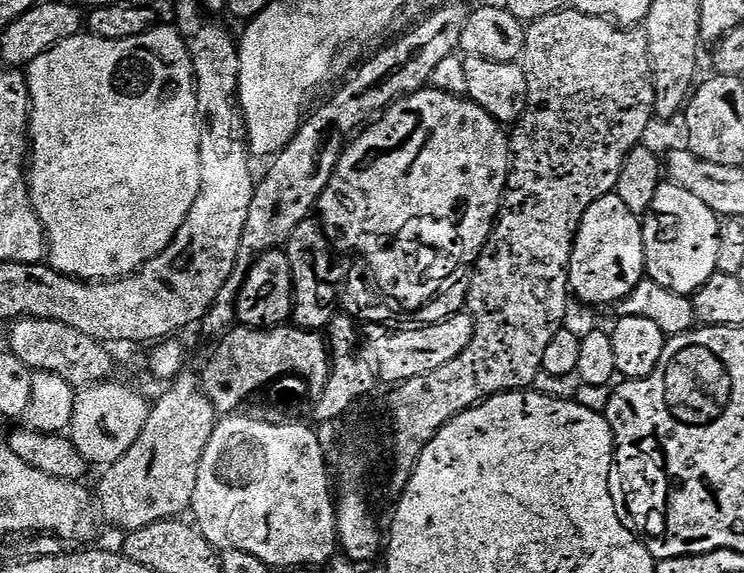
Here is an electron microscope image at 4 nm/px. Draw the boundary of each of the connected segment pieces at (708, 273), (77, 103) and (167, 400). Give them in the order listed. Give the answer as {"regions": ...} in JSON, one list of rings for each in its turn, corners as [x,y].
{"regions":[[[[671,182],[661,183],[647,216],[643,217],[644,270],[647,279],[674,290],[674,294],[691,297],[718,271],[720,222],[706,202],[694,198],[690,190]]],[[[157,26],[146,34],[134,38],[111,40],[98,38],[91,34],[81,34],[66,38],[53,48],[34,58],[27,65],[26,79],[28,94],[32,101],[30,117],[30,191],[32,208],[38,214],[44,233],[48,236],[47,263],[63,276],[73,276],[75,280],[103,282],[120,280],[132,272],[138,271],[144,263],[152,260],[178,234],[182,222],[194,206],[194,198],[200,193],[202,166],[200,165],[200,138],[202,135],[202,109],[196,93],[196,75],[190,62],[188,47],[179,32],[171,27]]],[[[181,374],[167,385],[168,388],[149,407],[148,417],[138,434],[138,438],[113,464],[103,469],[104,477],[100,480],[100,496],[98,492],[98,512],[105,516],[116,528],[124,528],[125,533],[138,530],[142,526],[150,526],[154,522],[171,520],[187,513],[192,506],[194,486],[198,486],[198,466],[202,462],[202,454],[206,454],[206,446],[210,442],[210,434],[214,434],[218,423],[216,408],[212,400],[203,392],[201,381]]]]}

